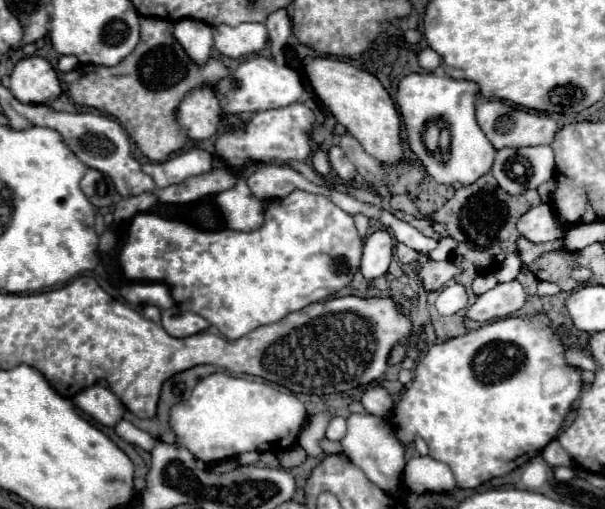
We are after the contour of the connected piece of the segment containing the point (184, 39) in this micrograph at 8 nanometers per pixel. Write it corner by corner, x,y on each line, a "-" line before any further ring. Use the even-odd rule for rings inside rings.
182,19
174,23
174,37
186,49
194,63
206,63
212,49
212,27
198,19

